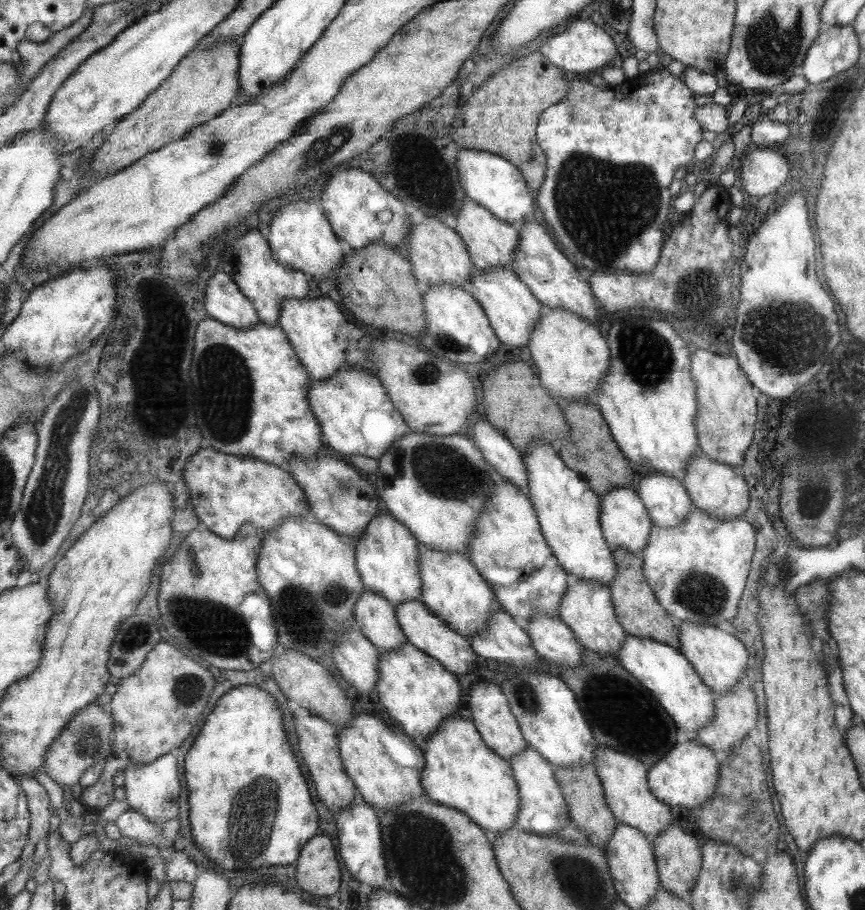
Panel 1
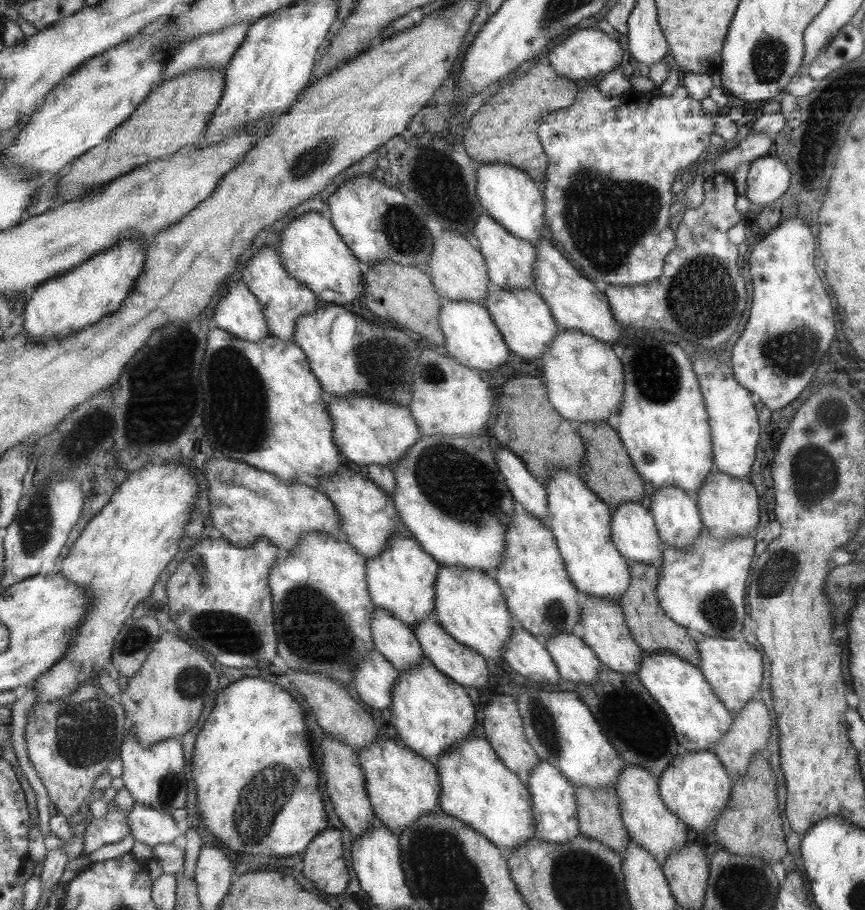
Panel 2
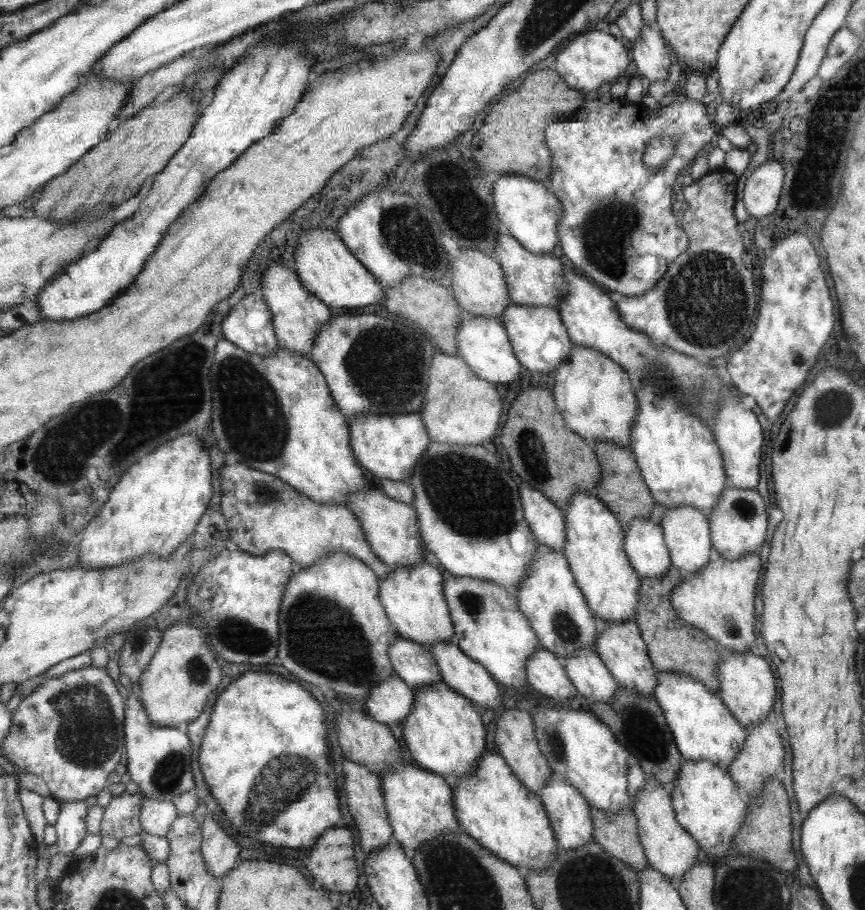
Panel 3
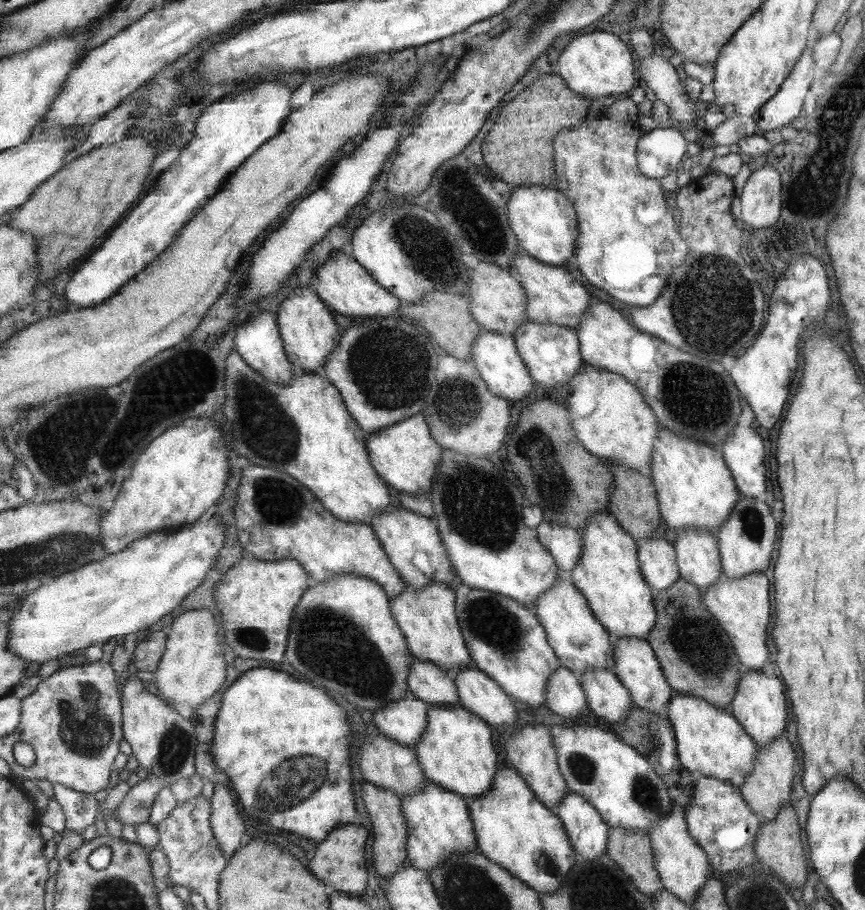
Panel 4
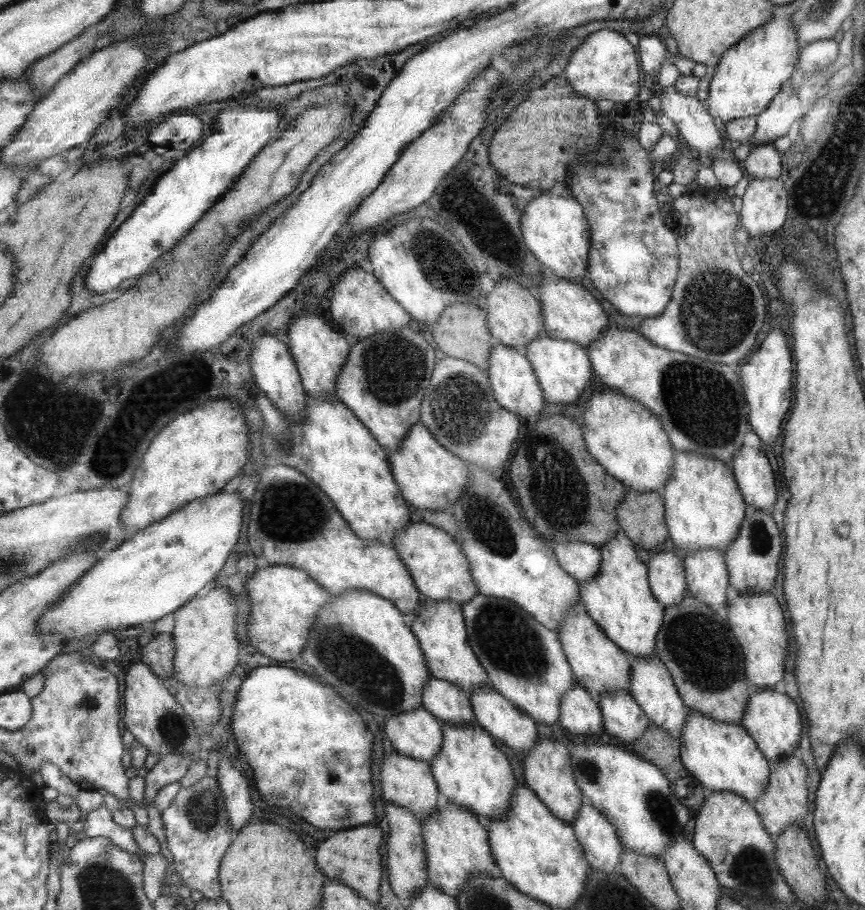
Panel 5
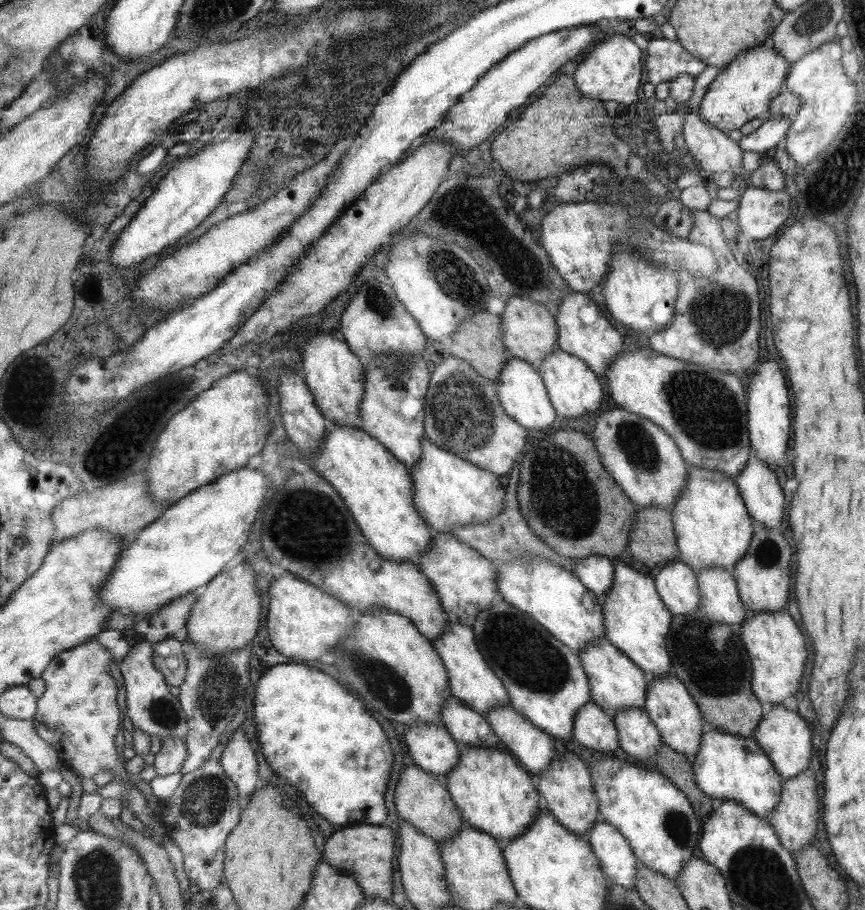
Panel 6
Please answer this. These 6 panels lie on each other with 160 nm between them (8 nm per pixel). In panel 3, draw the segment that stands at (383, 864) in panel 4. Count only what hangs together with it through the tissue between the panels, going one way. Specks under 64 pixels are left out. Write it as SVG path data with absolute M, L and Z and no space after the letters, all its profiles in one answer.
M345 757L343 761L346 803L360 832L361 846L372 856L376 852L385 850L394 840L394 828L385 805L384 784L380 775L369 770L366 765L353 762Z

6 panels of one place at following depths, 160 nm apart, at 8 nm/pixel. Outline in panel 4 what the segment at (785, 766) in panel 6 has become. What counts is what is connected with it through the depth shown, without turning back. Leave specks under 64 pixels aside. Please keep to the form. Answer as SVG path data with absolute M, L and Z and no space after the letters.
M748 670L745 676L741 677L736 689L736 696L733 697L729 713L752 737L756 746L767 746L770 742L784 736L785 718L787 718L787 704L783 696L781 680L777 678L765 678L763 672Z

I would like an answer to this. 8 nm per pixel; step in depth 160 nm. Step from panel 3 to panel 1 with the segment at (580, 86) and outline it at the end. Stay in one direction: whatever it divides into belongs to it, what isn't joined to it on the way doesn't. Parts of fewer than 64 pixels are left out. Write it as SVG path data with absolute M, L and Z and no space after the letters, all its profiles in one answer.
M589 19L577 20L571 22L565 32L561 32L549 40L545 40L541 44L538 53L549 58L548 62L553 63L553 66L560 70L565 70L566 73L583 74L584 72L594 73L597 68L605 66L611 62L611 58L615 56L615 44L607 33L603 32L602 28L597 28L597 25Z

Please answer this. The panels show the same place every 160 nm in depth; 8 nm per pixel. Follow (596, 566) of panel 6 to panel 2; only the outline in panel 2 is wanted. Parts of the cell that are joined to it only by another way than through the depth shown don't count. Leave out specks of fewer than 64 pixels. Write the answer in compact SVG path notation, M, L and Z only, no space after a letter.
M502 446L500 448L501 452L496 453L496 459L509 482L513 498L527 514L541 522L545 521L545 517L548 516L546 488L527 472L525 465L513 451Z

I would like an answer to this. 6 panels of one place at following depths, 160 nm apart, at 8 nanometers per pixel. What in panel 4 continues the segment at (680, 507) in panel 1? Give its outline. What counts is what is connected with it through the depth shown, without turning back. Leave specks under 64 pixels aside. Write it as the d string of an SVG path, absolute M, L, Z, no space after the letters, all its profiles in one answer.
M693 527L681 529L676 535L676 565L680 578L693 584L700 592L715 585L721 574L719 542L715 536Z

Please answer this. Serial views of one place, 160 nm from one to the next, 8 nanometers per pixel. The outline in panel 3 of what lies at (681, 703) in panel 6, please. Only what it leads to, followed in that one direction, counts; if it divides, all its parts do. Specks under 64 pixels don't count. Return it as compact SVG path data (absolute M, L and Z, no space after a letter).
M635 620L621 624L603 621L602 631L596 637L595 652L609 674L616 679L619 687L634 690L643 696L646 694L653 695L657 685L657 671L648 657L647 646Z

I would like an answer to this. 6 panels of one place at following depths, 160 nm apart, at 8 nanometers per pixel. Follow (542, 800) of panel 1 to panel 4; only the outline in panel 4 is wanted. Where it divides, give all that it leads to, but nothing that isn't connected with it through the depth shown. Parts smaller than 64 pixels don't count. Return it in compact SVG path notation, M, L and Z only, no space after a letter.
M568 789L555 813L560 818L577 856L595 860L606 852L609 826L599 811L581 795Z

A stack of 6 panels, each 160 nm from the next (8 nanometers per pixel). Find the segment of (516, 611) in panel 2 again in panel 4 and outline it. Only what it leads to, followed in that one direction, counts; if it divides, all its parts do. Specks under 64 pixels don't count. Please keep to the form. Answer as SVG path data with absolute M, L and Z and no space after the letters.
M560 571L557 583L545 591L538 601L536 608L532 611L536 614L538 621L548 637L548 642L557 655L559 664L570 670L576 676L582 672L588 672L594 668L613 668L613 648L604 626L592 614L587 599L573 587L569 575Z

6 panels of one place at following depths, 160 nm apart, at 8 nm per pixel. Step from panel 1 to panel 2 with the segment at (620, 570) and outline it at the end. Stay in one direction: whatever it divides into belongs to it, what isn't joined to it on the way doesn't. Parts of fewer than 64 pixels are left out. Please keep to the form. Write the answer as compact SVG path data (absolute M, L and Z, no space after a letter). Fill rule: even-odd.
M634 563L629 566L631 577L629 578L629 587L625 594L621 595L620 607L623 610L624 618L628 629L631 632L633 640L637 642L640 649L644 652L656 652L656 650L667 650L670 654L676 655L693 666L700 664L698 653L698 642L687 635L687 629L674 623L668 615L664 614L658 602L656 587L659 568L653 568L653 565ZM649 570L651 570L651 606L647 594L649 594Z

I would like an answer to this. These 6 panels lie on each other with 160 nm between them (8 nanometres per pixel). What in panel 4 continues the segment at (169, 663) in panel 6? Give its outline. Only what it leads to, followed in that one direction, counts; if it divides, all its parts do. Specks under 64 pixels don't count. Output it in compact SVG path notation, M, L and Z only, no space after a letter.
M155 631L149 634L143 641L136 645L132 660L138 671L155 673L159 670L161 660L165 655L168 643L168 634L163 631Z

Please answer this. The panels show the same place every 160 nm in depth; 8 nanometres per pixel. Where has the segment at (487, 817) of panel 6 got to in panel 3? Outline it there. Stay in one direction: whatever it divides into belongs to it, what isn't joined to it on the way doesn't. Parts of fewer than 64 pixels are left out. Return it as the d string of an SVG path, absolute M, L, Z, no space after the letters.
M444 680L436 682L436 684L432 684L431 686L417 688L415 692L416 705L403 726L404 738L410 754L415 760L415 764L439 776L455 776L455 778L461 778L476 772L480 765L480 760L484 758L484 754L488 750L487 730L485 730L486 720L482 714L479 714L474 702L465 698L465 695L459 694Z

